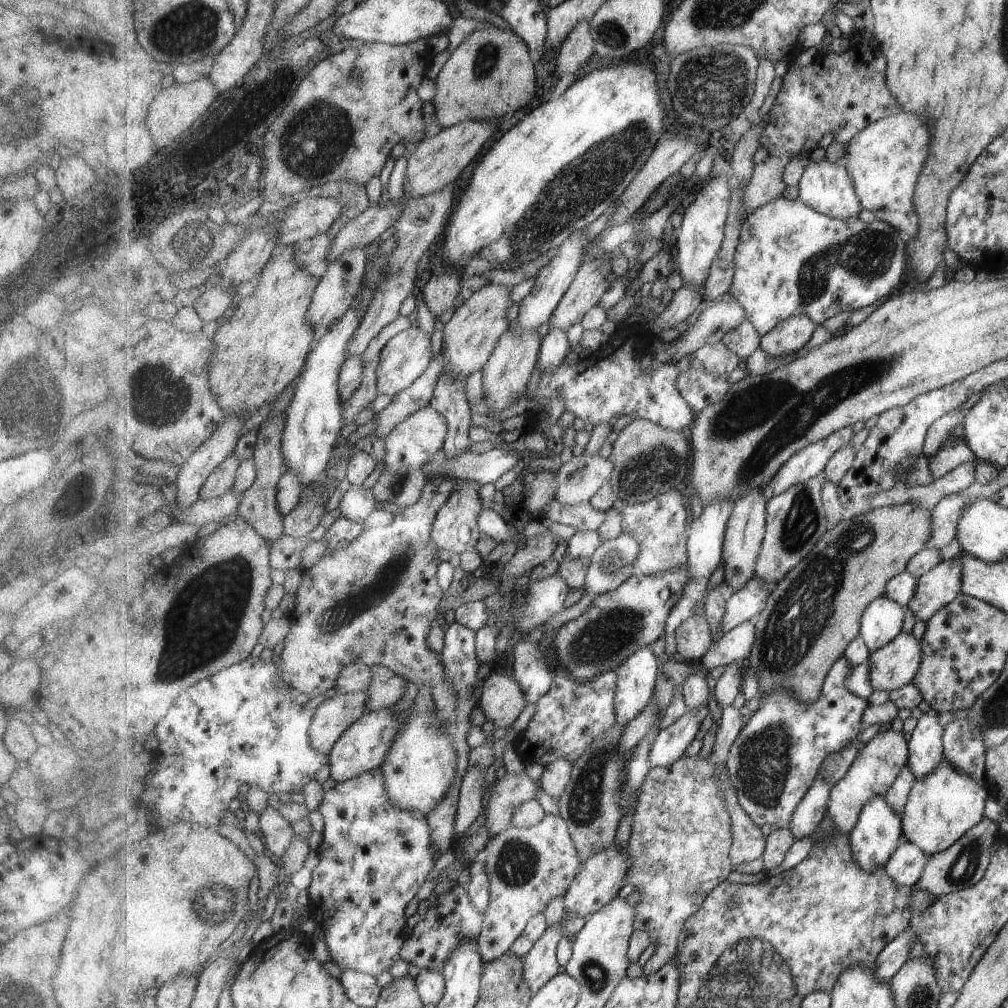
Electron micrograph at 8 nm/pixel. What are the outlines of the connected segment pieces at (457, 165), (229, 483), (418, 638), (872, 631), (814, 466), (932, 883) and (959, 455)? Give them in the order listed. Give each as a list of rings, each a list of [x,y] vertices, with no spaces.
[[[464,120],[461,124],[456,124],[451,128],[446,128],[433,137],[425,137],[417,144],[414,152],[409,153],[407,158],[407,171],[405,174],[405,181],[403,183],[404,194],[407,197],[421,197],[431,196],[435,192],[445,190],[447,185],[452,185],[459,175],[475,158],[481,156],[485,144],[493,138],[493,134],[500,128],[502,120]]]
[[[229,455],[215,468],[205,482],[205,486],[201,488],[199,500],[215,500],[215,498],[221,498],[231,491],[235,485],[240,465],[241,461],[237,460],[237,456]]]
[[[438,478],[436,481],[427,483],[419,502],[399,512],[390,525],[364,530],[349,546],[339,550],[329,550],[317,564],[306,567],[303,584],[297,596],[297,608],[290,618],[291,630],[283,641],[284,648],[277,663],[279,670],[283,672],[282,682],[295,692],[304,692],[309,699],[334,688],[343,668],[353,662],[361,662],[370,667],[386,666],[405,680],[415,682],[419,688],[423,684],[432,688],[438,705],[437,716],[445,724],[447,732],[451,734],[458,754],[455,784],[451,786],[438,808],[427,814],[433,846],[440,854],[452,850],[459,838],[455,832],[460,800],[459,789],[465,780],[465,775],[469,772],[472,748],[467,738],[472,727],[471,712],[478,707],[477,698],[472,691],[460,693],[447,684],[441,654],[433,652],[427,644],[432,628],[441,619],[439,606],[445,596],[438,581],[438,568],[444,556],[432,540],[433,525],[437,513],[447,504],[458,482],[455,480],[451,483],[449,480]]]
[[[886,595],[877,598],[867,607],[862,616],[860,635],[872,653],[887,646],[902,633],[906,609]]]
[[[843,428],[829,436],[827,440],[821,440],[810,444],[807,448],[799,451],[773,478],[771,484],[764,488],[763,496],[770,501],[775,496],[781,496],[797,484],[805,484],[816,476],[823,475],[831,458],[849,446],[853,438],[853,428]]]
[[[983,818],[975,828],[969,830],[951,848],[939,854],[934,854],[927,862],[921,881],[916,885],[917,890],[927,890],[933,896],[942,897],[966,888],[975,886],[985,876],[991,862],[991,856],[1000,834],[999,823]]]
[[[964,440],[956,446],[943,447],[929,460],[929,467],[934,479],[941,478],[965,462],[976,462],[978,458]]]

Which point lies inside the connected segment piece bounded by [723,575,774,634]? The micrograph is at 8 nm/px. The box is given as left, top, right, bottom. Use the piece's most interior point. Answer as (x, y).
(746, 604)

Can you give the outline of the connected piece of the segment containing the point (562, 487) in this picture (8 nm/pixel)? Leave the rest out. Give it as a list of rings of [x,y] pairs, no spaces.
[[[583,455],[572,457],[567,463],[557,470],[557,494],[556,499],[565,506],[577,506],[582,502],[590,501],[601,487],[610,482],[615,470],[615,464],[603,456]]]

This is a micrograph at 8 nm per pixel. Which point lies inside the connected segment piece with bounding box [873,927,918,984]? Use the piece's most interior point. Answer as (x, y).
(892, 958)

